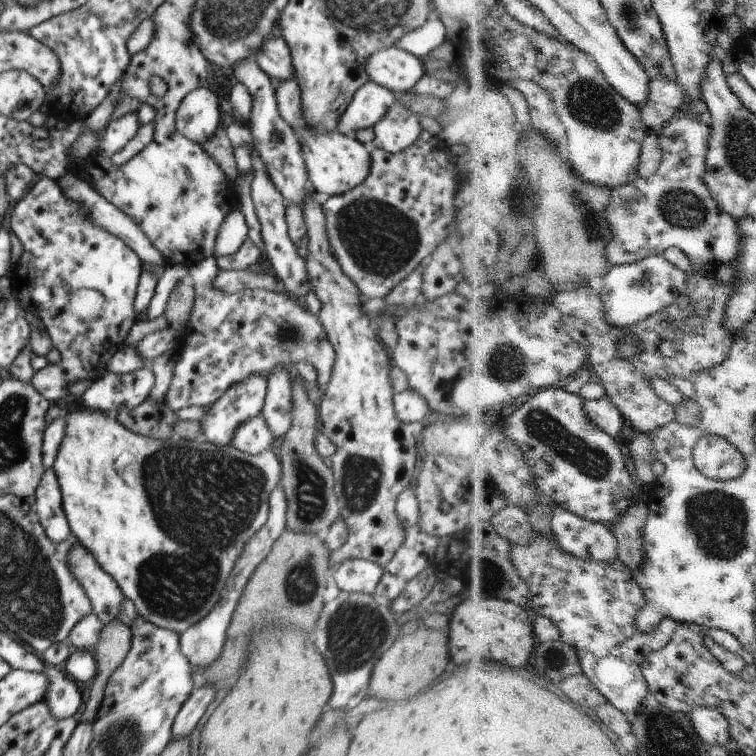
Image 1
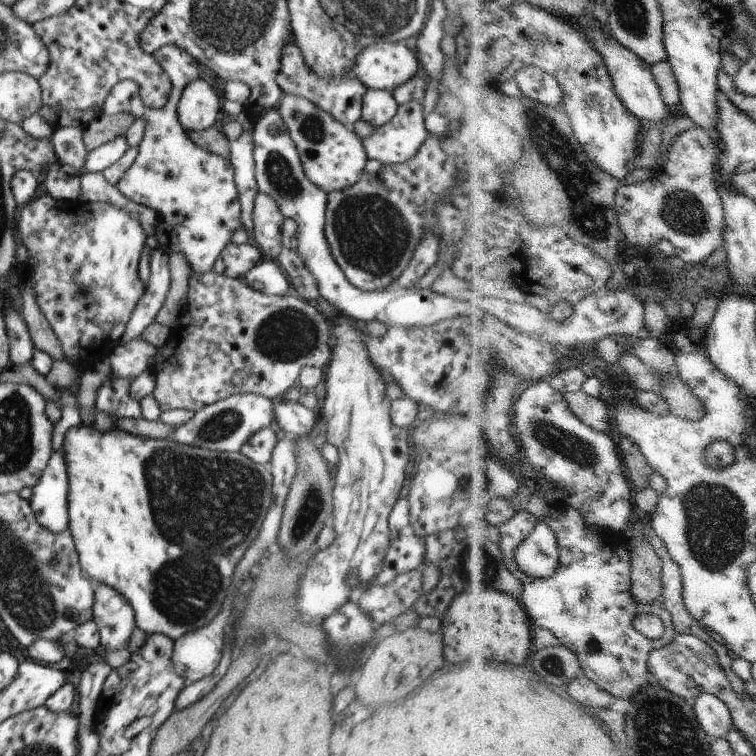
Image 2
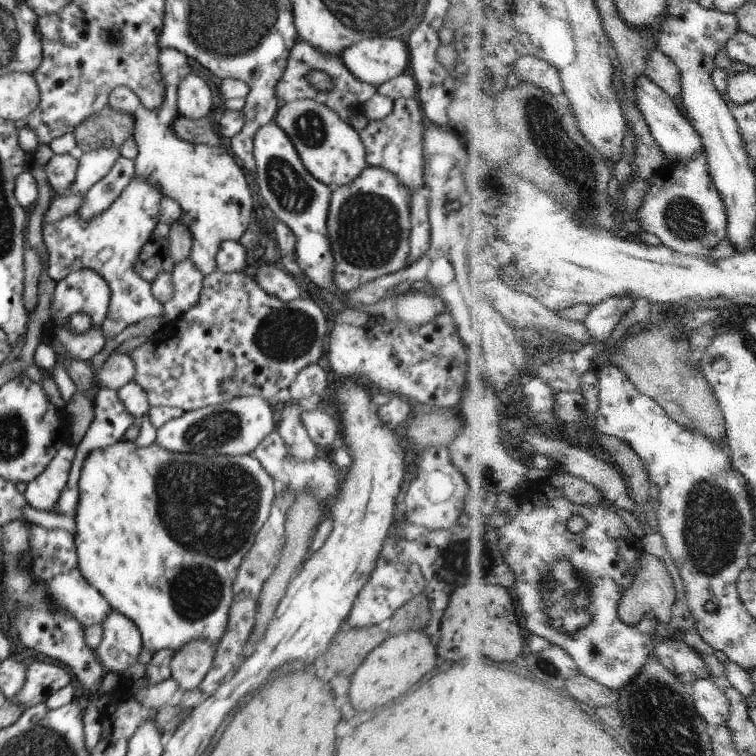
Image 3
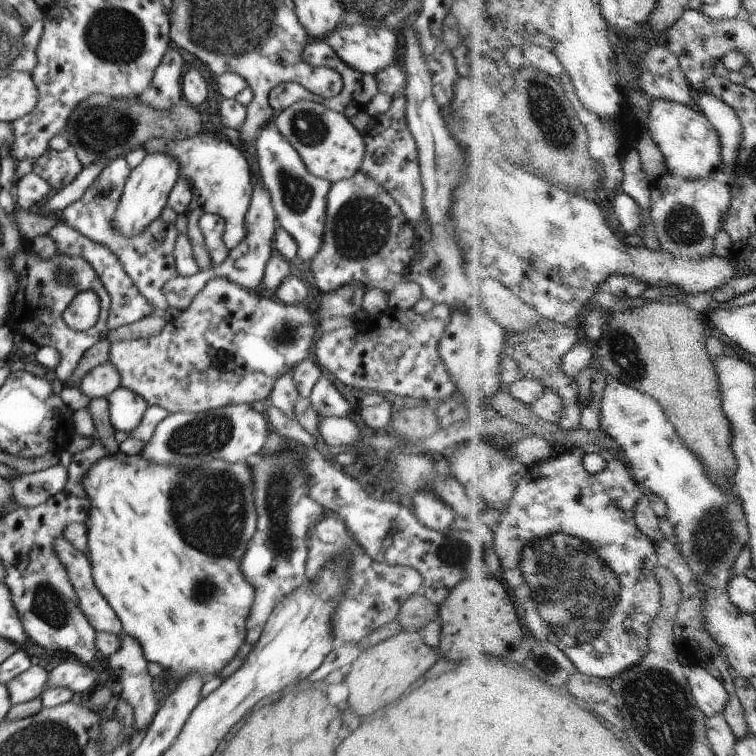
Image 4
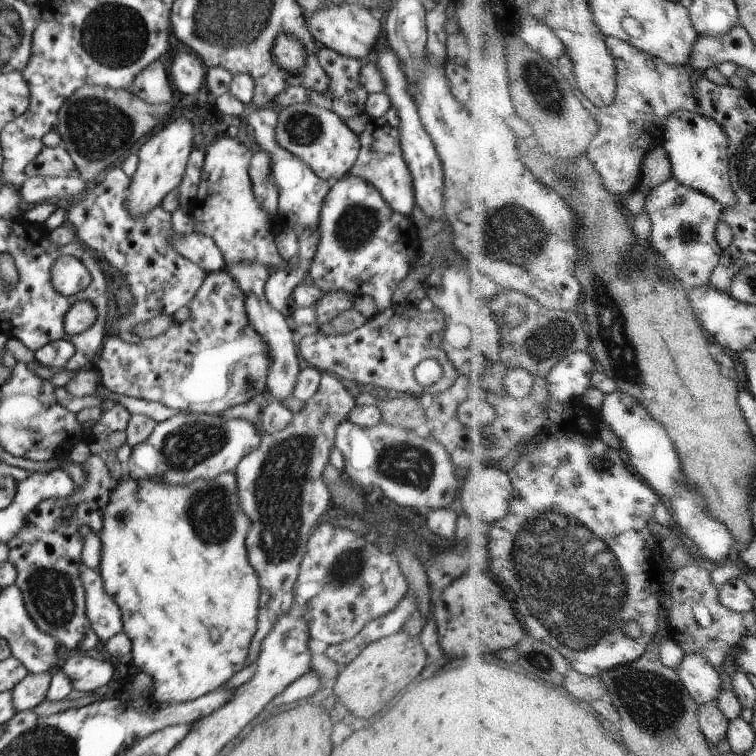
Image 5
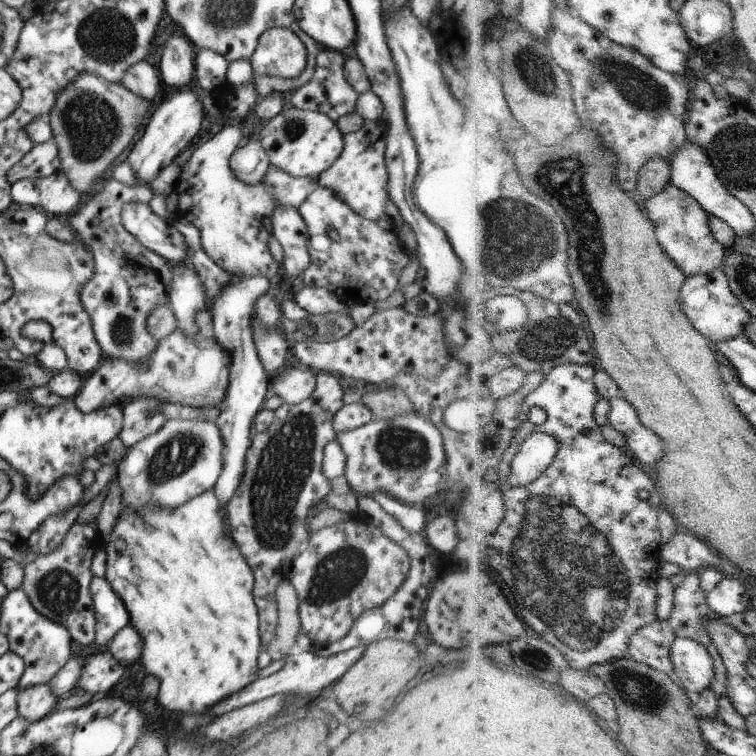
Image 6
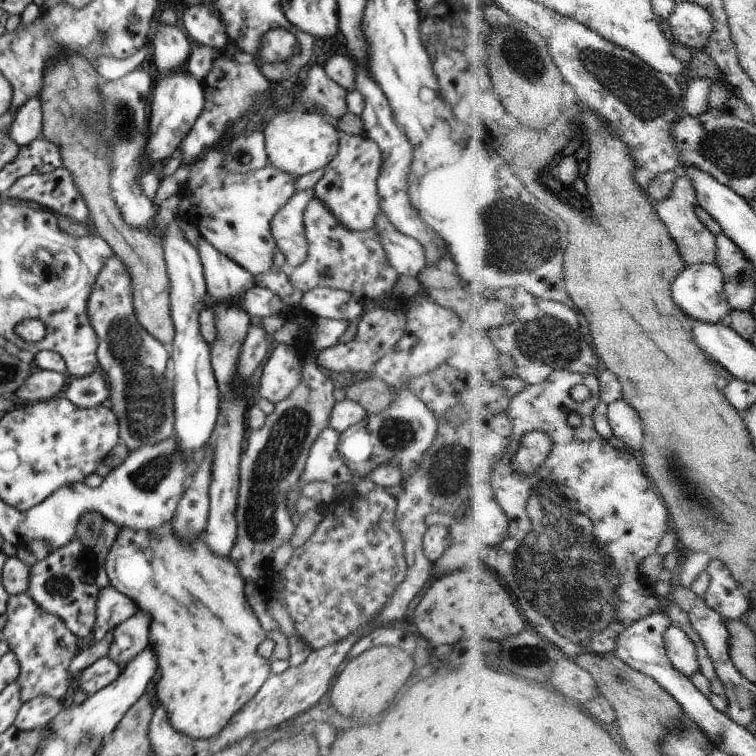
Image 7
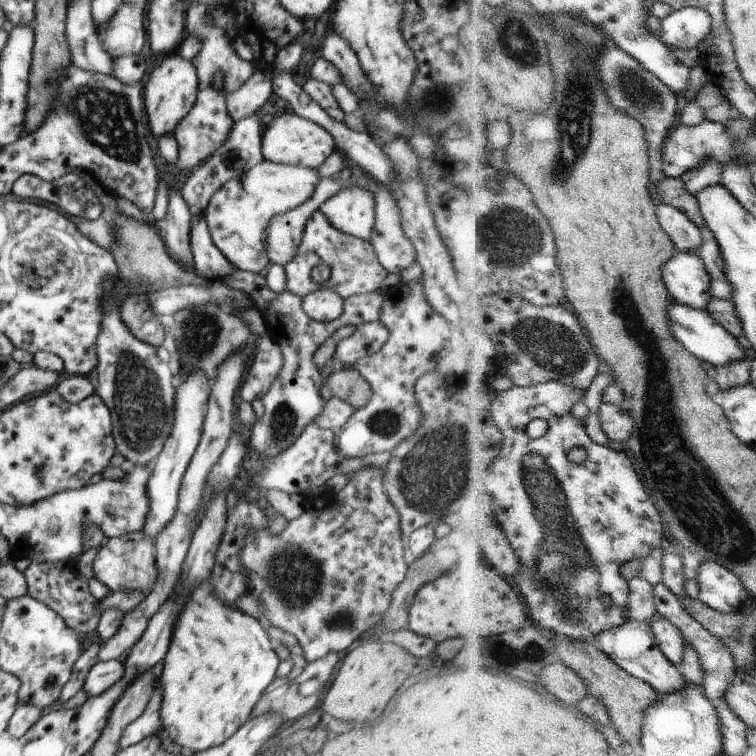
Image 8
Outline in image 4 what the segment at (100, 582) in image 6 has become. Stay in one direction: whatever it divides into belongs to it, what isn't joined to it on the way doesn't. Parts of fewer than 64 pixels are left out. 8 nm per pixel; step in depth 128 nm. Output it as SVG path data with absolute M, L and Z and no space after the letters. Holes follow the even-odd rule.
M60 536L54 542L54 550L60 558L60 562L66 568L66 574L70 578L70 584L78 596L78 604L82 614L96 632L108 632L118 635L123 630L122 623L106 599L94 586L92 578L92 566L85 554L78 548L74 548L68 540Z

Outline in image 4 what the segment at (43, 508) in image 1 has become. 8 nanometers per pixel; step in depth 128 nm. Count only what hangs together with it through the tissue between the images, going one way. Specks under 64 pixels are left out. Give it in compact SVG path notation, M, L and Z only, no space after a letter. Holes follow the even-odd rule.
M57 464L42 471L10 478L14 494L12 498L21 507L35 507L44 504L59 492L62 492L68 480L68 473L62 464Z

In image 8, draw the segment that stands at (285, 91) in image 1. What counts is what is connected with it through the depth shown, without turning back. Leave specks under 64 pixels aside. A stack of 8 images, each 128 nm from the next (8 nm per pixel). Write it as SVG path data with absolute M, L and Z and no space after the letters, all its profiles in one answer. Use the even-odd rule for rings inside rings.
M296 113L276 116L263 128L261 152L264 160L273 163L303 166L316 170L326 162L326 158L336 148L335 138L327 130L324 130L318 123L302 118Z

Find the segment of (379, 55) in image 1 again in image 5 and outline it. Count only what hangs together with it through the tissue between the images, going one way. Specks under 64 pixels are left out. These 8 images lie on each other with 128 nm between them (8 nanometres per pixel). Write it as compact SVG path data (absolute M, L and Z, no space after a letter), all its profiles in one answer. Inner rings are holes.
M339 3L323 7L315 13L311 13L305 22L310 30L310 35L319 46L360 61L366 60L368 54L374 51L374 48L384 37L382 21L376 19L368 9L355 3Z

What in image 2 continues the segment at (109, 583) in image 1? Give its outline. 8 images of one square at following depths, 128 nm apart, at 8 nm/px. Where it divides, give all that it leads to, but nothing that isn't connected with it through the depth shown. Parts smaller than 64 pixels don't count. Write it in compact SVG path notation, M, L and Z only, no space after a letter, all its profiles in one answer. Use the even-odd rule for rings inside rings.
M94 584L93 621L100 636L99 653L127 646L136 626L135 614L126 598L106 584Z

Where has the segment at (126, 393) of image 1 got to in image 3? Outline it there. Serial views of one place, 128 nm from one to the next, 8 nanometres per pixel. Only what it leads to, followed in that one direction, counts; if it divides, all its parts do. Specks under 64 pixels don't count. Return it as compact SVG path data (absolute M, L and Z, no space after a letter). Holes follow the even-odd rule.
M112 388L100 389L95 396L95 415L93 421L90 423L86 434L84 434L80 446L76 447L76 458L74 458L74 462L72 462L66 488L64 488L64 492L60 494L60 500L56 502L56 512L65 513L76 511L76 508L78 508L78 480L86 456L88 456L92 450L96 450L96 448L108 448L108 446L118 442L118 440L124 437L124 432L126 432L127 428L130 428L130 424L134 424L134 418L130 416L130 410L124 408L122 400L118 398L118 392L112 390Z

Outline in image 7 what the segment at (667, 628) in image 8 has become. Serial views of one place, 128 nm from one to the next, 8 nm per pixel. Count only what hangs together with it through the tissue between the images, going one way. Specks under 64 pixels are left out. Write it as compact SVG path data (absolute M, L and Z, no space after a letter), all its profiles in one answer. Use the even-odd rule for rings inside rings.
M674 624L670 626L670 630L666 631L666 644L668 654L680 672L686 674L688 678L694 678L696 674L702 672L698 646L685 630Z

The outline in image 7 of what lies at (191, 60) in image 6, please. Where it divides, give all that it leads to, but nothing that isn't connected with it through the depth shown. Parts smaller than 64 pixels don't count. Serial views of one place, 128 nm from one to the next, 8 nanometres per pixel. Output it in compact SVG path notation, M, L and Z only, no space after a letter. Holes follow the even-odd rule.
M159 24L156 36L152 40L154 62L158 70L180 71L190 58L190 47L193 41L179 24L168 26Z

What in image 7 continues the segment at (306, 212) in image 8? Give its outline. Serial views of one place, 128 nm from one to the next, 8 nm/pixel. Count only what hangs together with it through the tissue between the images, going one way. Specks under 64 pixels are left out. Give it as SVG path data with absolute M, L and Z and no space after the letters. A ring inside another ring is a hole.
M314 189L296 192L272 218L272 236L291 269L298 268L308 256L303 214L308 202L315 197ZM381 212L375 218L376 230L382 240L382 248L388 256L390 266L398 274L406 274L411 277L417 277L419 272L426 267L426 254L422 244L416 239L398 232L392 222Z

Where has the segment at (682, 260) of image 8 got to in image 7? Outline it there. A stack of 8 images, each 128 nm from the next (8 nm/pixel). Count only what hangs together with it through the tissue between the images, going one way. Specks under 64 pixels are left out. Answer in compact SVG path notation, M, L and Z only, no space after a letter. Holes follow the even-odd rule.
M696 264L687 266L686 270L674 282L674 298L676 302L694 318L708 322L708 324L727 324L729 326L730 314L736 310L730 304L726 294L726 274L718 264Z

